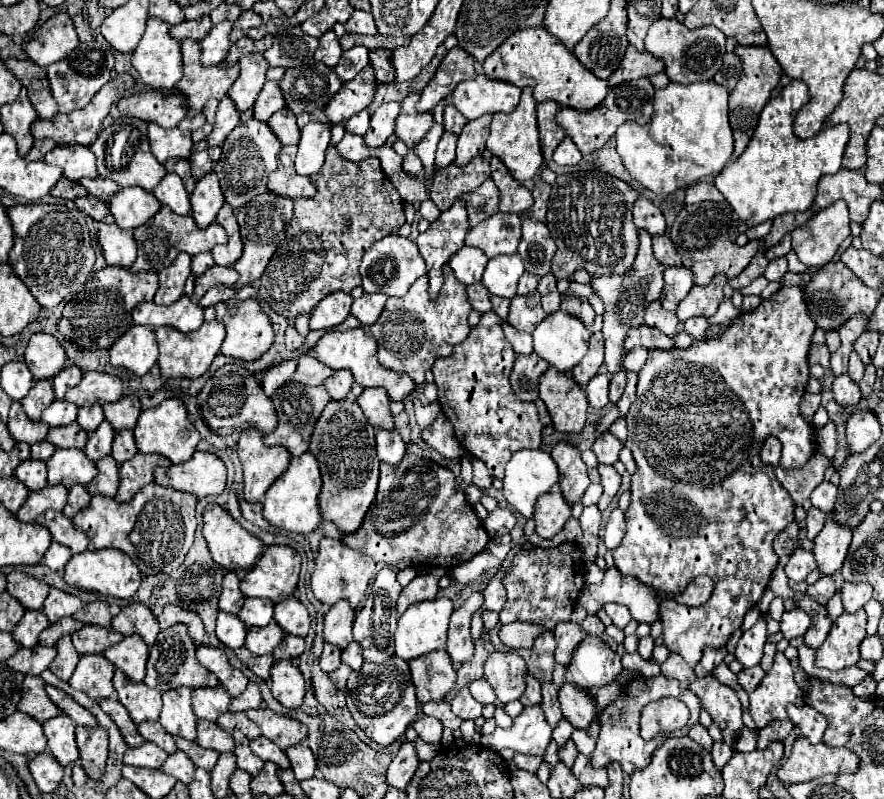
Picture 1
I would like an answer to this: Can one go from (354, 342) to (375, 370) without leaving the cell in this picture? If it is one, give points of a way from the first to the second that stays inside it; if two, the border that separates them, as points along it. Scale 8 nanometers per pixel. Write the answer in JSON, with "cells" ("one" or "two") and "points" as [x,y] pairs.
{"cells":"one","points":[[363,357]]}

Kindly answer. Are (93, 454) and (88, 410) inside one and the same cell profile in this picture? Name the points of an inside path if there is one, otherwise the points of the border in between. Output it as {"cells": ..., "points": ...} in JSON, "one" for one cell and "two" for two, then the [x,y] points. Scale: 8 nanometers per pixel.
{"cells":"two","points":[[88,434],[91,434],[93,431],[95,431],[95,429],[98,429],[99,425],[101,425],[101,423],[105,420]]}

